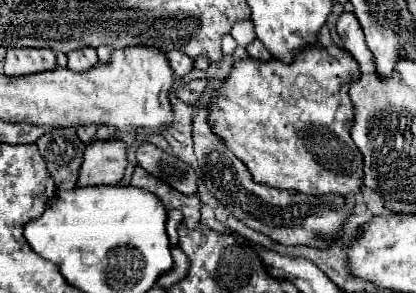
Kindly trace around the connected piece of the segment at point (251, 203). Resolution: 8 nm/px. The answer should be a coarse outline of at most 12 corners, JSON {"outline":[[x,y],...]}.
{"outline":[[197,108],[207,190],[279,244],[327,246],[351,212],[337,194],[253,182]]}

